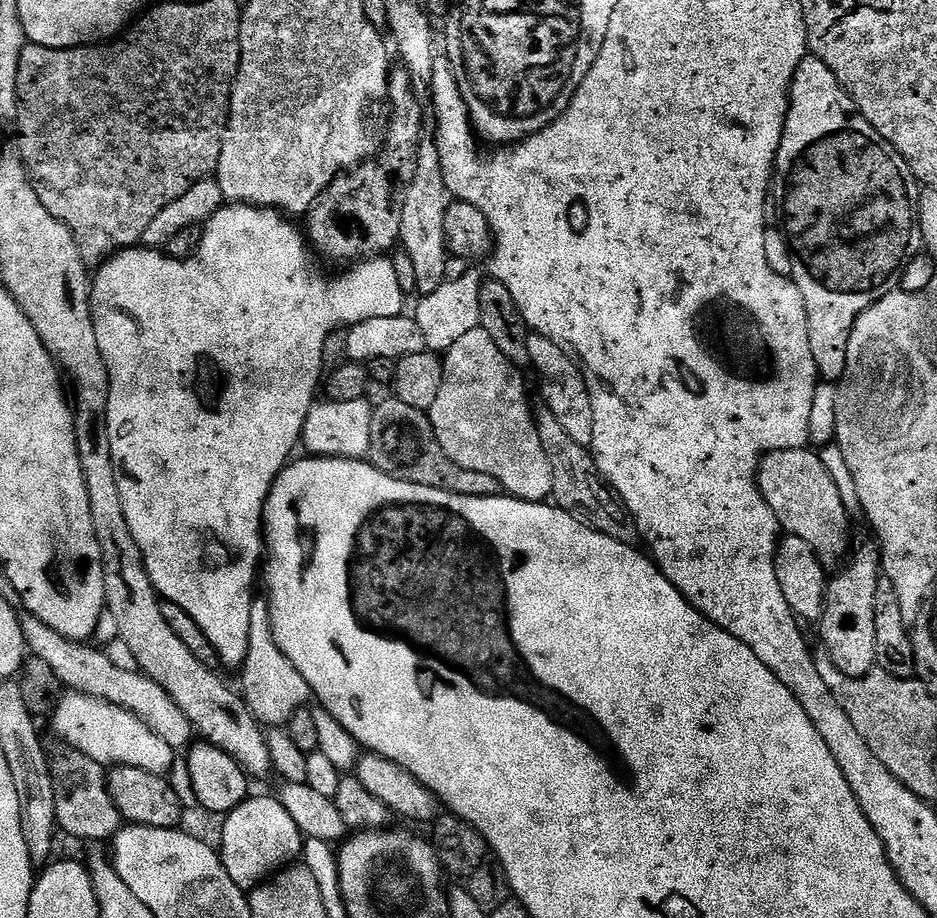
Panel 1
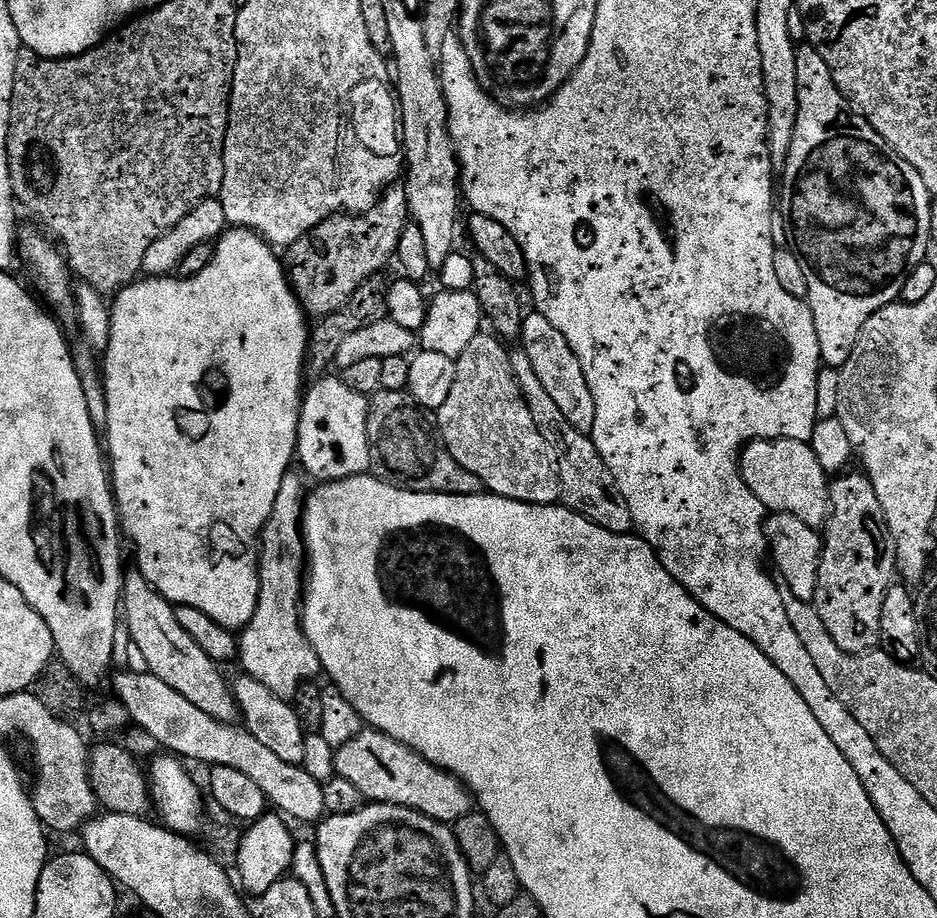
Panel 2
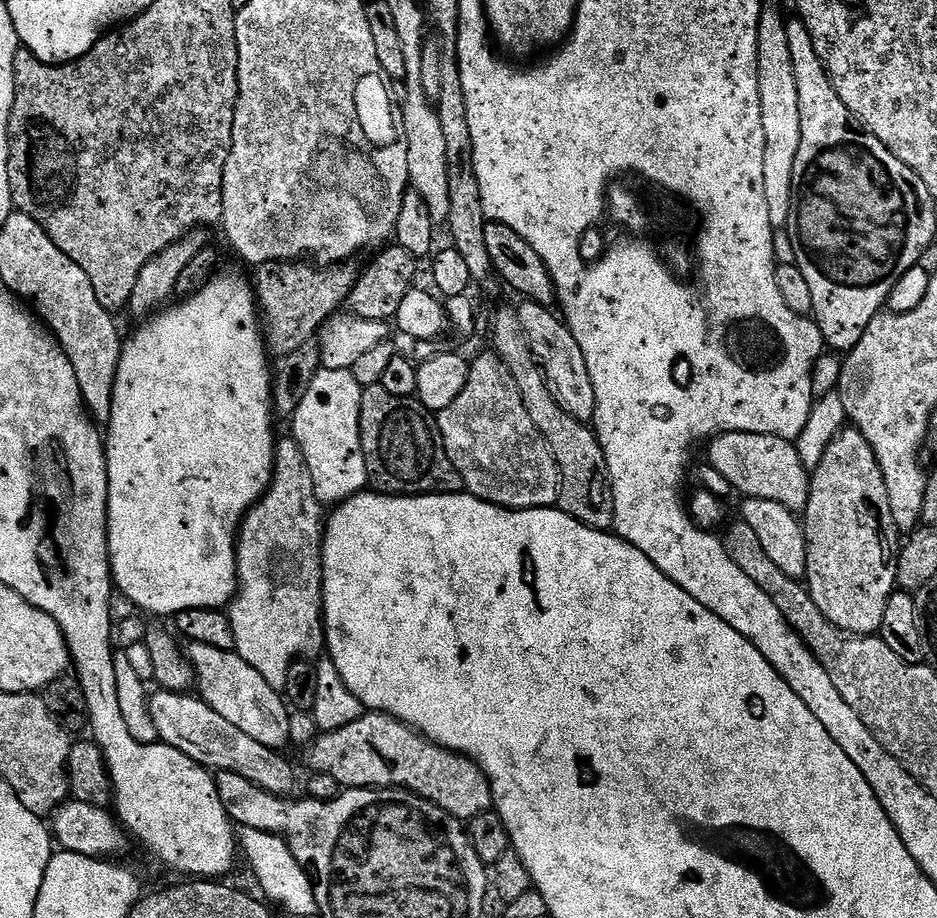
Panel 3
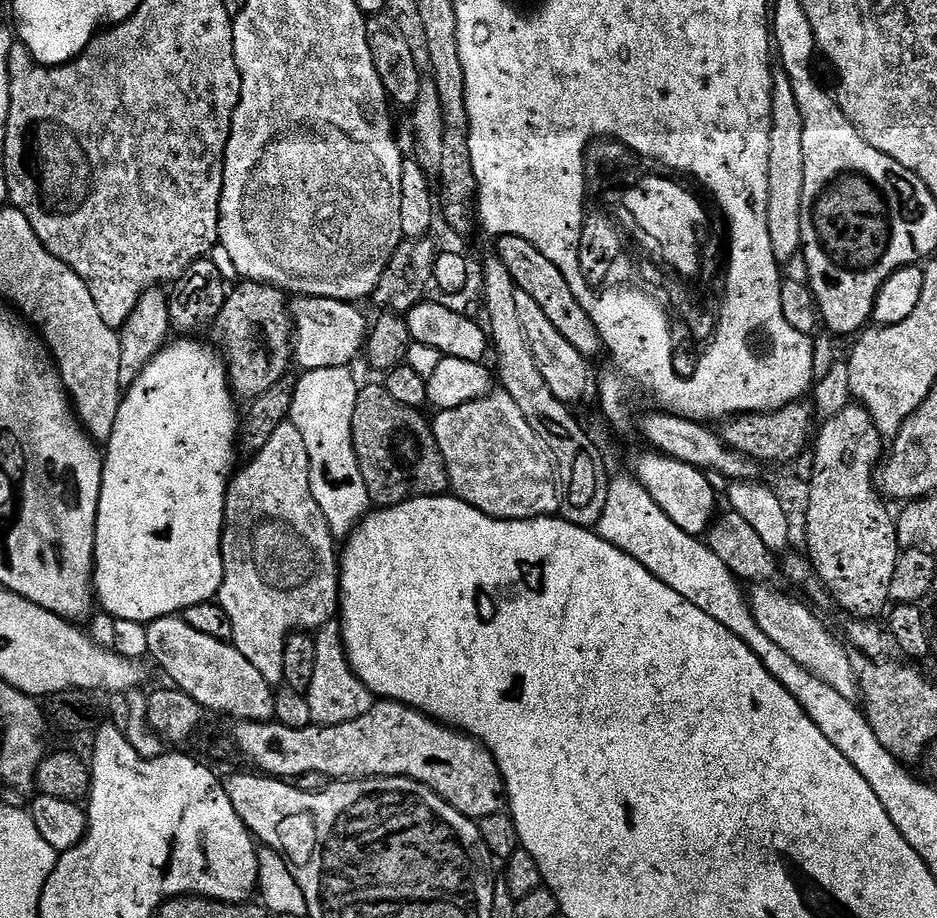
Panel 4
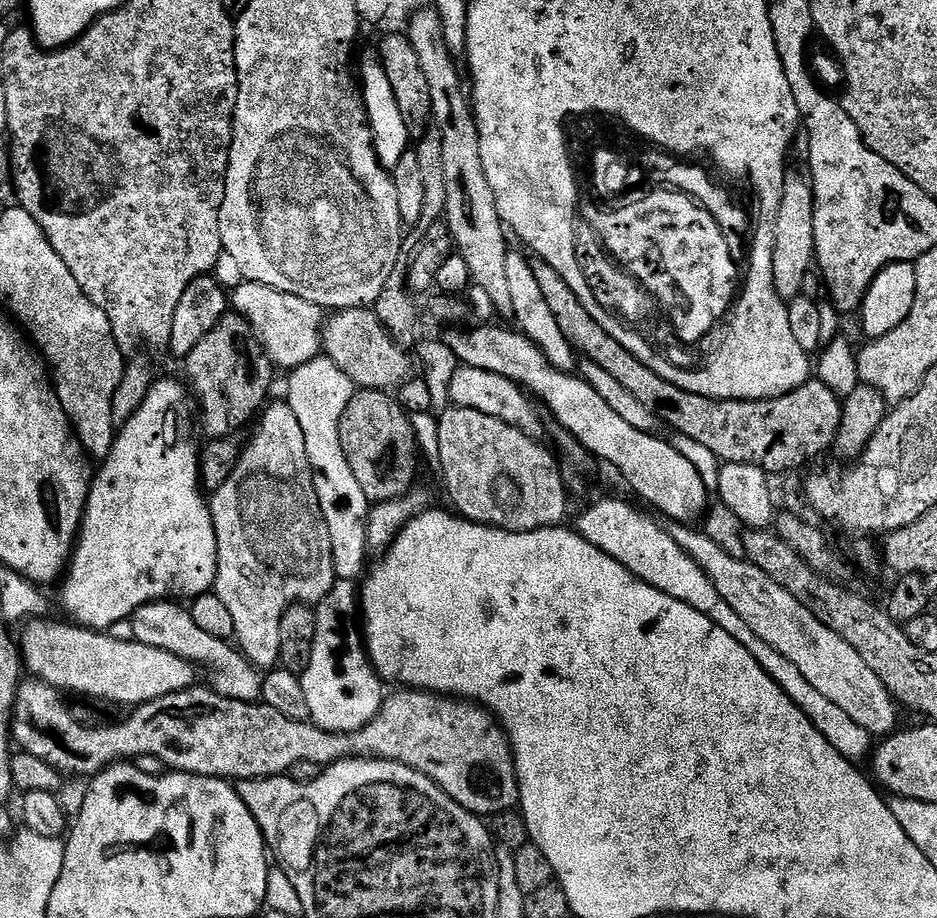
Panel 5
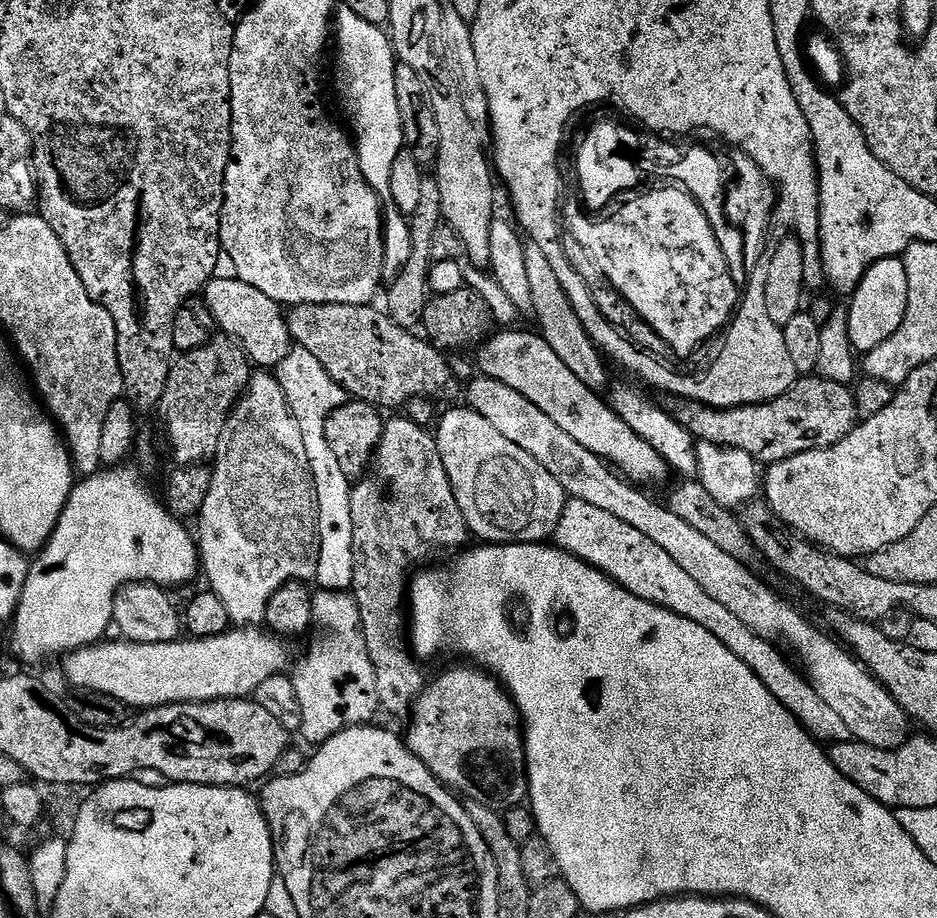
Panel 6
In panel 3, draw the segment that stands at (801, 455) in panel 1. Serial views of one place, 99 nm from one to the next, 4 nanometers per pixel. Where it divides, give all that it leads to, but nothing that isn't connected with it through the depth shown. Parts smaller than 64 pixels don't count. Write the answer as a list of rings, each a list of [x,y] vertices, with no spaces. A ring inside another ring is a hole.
[[[724,432],[721,436],[711,437],[708,460],[712,468],[732,488],[741,492],[741,497],[749,500],[769,500],[786,506],[786,510],[803,513],[810,494],[810,471],[803,465],[795,443],[784,436],[767,436],[761,432]]]

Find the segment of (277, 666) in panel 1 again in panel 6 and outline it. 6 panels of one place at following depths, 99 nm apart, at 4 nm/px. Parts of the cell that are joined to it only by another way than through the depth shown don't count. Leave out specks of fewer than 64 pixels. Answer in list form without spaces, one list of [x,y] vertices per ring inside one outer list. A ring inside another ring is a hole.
[[[260,370],[253,375],[252,379],[248,381],[248,387],[245,388],[244,395],[236,401],[236,407],[232,409],[231,414],[228,415],[228,421],[224,423],[222,438],[216,447],[214,471],[210,482],[209,494],[207,494],[199,512],[198,521],[200,521],[198,560],[202,565],[203,575],[204,572],[208,575],[208,580],[212,583],[209,584],[211,591],[216,592],[218,598],[222,598],[222,603],[226,605],[226,610],[230,614],[233,625],[263,625],[266,618],[266,606],[276,591],[292,580],[312,582],[312,579],[316,576],[316,571],[320,568],[319,552],[322,551],[322,548],[320,535],[318,534],[318,494],[314,486],[314,474],[310,470],[310,458],[306,458],[306,445],[302,443],[302,430],[298,430],[298,422],[288,408],[286,394],[271,371]]]

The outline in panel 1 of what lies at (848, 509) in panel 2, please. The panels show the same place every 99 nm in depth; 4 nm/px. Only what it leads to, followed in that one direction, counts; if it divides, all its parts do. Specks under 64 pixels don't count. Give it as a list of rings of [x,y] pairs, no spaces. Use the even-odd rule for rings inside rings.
[[[875,543],[864,544],[851,553],[848,565],[837,576],[833,575],[828,582],[828,599],[824,610],[824,618],[819,621],[820,636],[824,639],[823,651],[838,666],[842,674],[847,676],[865,676],[867,672],[877,667],[876,659],[881,659],[882,649],[878,630],[876,629],[876,609],[880,596],[880,564],[882,568],[882,553]]]

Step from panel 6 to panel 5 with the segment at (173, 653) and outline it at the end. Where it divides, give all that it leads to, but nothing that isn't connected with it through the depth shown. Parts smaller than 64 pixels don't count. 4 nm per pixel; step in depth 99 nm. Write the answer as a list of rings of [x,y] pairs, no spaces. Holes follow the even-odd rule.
[[[33,618],[23,625],[24,637],[19,637],[18,647],[22,653],[22,664],[32,671],[31,675],[41,684],[48,684],[68,694],[95,696],[101,702],[128,704],[139,706],[154,698],[162,698],[166,694],[181,692],[197,683],[197,669],[188,660],[178,658],[166,650],[158,650],[154,646],[137,644],[131,638],[115,640],[112,634],[100,630],[82,628],[75,623],[55,624],[49,618]]]

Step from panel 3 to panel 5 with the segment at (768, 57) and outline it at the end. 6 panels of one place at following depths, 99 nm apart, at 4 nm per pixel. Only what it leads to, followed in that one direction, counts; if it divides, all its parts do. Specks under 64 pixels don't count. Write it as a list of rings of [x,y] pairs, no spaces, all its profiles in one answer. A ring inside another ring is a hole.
[[[785,175],[782,202],[778,205],[778,222],[774,222],[774,290],[785,302],[800,295],[801,283],[816,258],[814,242],[814,194],[811,183],[800,176]]]

